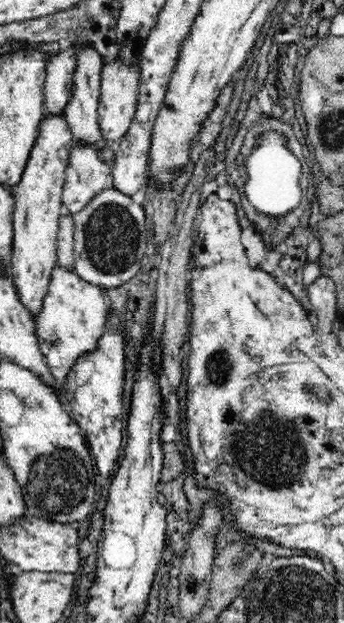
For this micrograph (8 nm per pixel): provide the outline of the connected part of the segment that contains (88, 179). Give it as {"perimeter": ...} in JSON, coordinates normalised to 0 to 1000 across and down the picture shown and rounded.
{"perimeter":[[[215,223],[189,270],[180,305],[186,339],[224,343],[288,307],[323,299],[323,270],[305,265],[282,236]]]}

